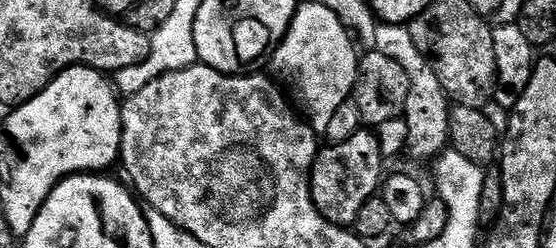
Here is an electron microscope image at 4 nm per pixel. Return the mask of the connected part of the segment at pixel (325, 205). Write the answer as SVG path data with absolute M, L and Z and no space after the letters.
M371 129L357 130L347 141L327 143L324 148L316 154L311 166L311 200L321 217L347 229L357 221L361 205L376 198L385 178L385 158L376 132Z

